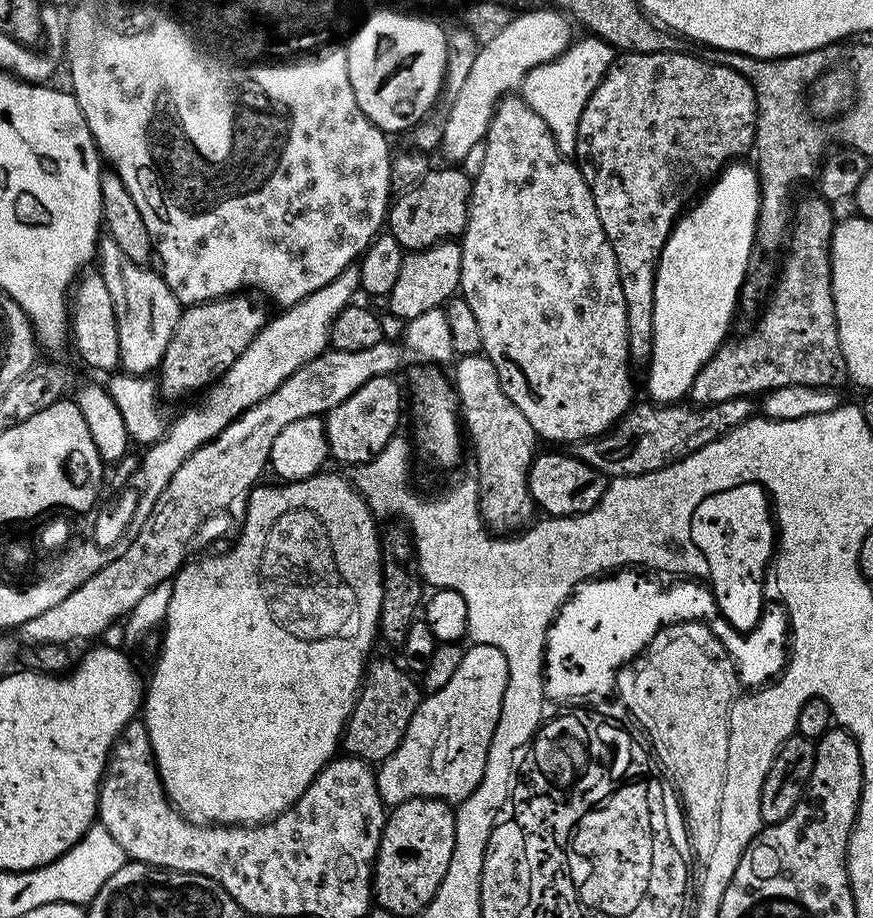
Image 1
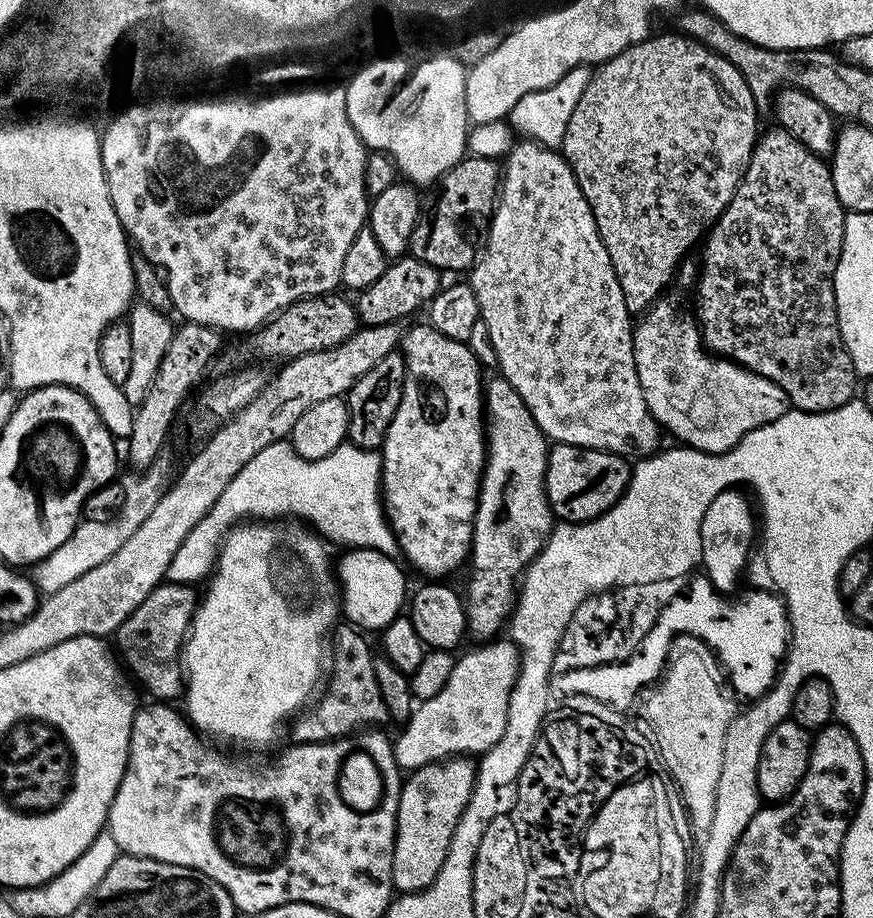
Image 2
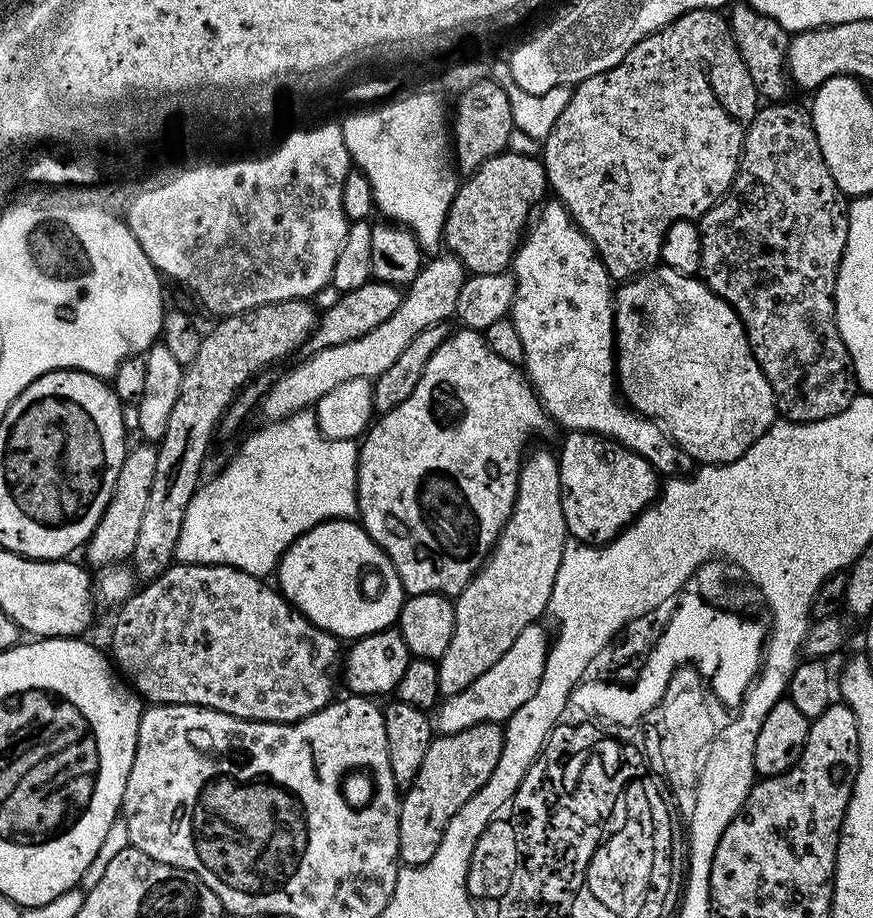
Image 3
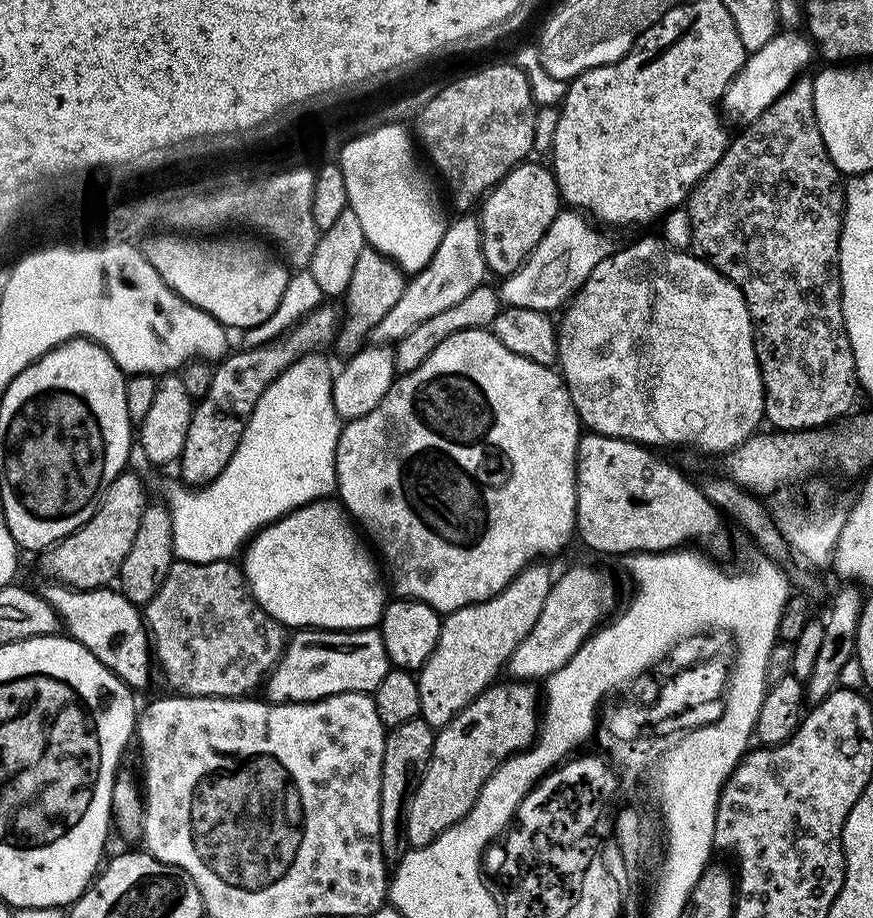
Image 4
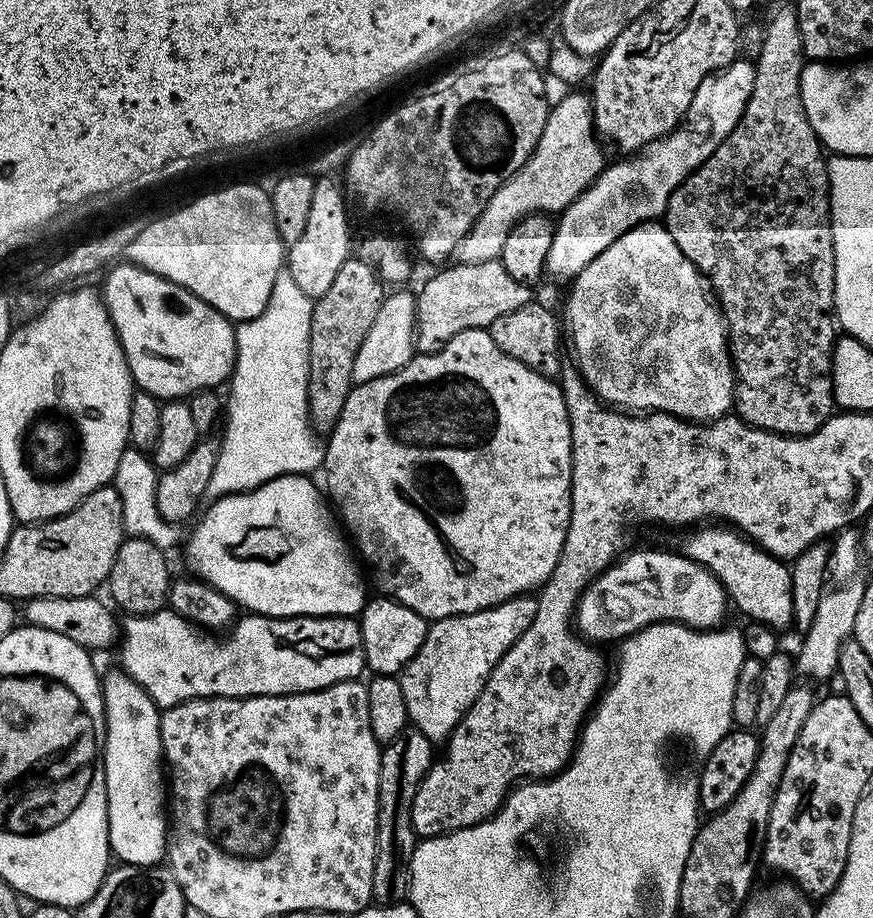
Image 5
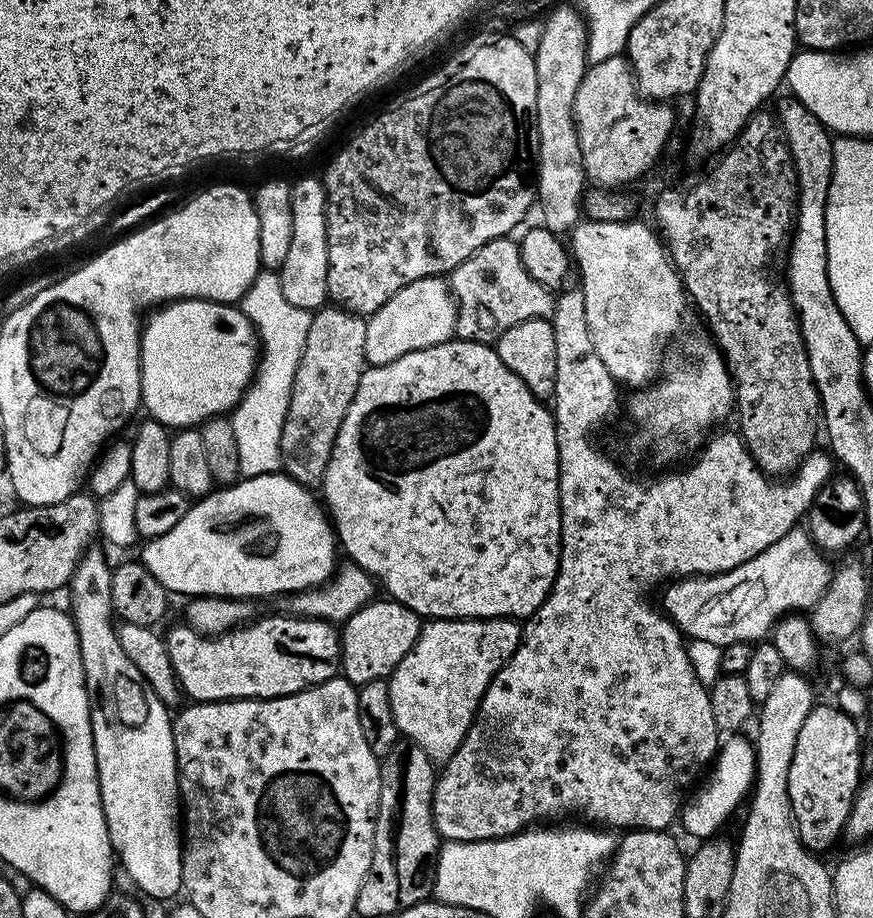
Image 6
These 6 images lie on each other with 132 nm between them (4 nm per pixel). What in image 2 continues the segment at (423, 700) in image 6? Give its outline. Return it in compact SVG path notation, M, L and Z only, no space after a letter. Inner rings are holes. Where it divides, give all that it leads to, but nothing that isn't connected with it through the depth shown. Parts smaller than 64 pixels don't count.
M493 376L493 380L489 379L484 389L486 459L484 474L480 478L480 498L476 502L476 521L472 527L472 577L468 580L468 596L466 592L468 632L476 635L480 642L491 641L503 624L505 627L516 603L518 581L527 572L532 559L542 551L554 527L552 507L544 485L550 441L538 422L534 422L534 414L530 414L518 390L514 390L514 386L510 386L510 382L503 376Z

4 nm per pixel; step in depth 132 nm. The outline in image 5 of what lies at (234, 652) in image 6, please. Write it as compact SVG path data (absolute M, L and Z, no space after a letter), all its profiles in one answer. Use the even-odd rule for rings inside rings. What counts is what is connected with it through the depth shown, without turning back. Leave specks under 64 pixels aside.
M165 606L160 611L149 616L128 616L122 624L122 635L118 640L120 648L120 664L131 680L138 682L146 690L146 694L156 703L156 707L163 710L173 708L179 704L186 703L187 700L197 698L243 698L245 696L292 696L295 692L317 692L323 688L334 686L343 680L360 680L366 672L364 663L364 647L362 646L362 630L359 619L350 616L262 616L259 614L244 614L233 623L215 640L215 635L201 630L195 624L191 624L186 618L182 618L177 612Z

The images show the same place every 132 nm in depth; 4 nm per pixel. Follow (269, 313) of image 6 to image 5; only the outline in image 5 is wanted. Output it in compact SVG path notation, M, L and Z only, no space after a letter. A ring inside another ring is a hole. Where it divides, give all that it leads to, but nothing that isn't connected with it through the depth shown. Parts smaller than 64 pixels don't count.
M282 270L278 274L278 278L274 278L274 290L270 290L270 302L266 306L266 310L262 310L262 314L258 314L258 318L250 318L249 320L239 321L235 325L236 330L236 366L232 369L232 374L230 377L230 385L232 384L232 389L229 390L228 396L226 392L226 424L228 420L228 429L224 432L224 440L219 441L220 453L218 454L218 466L214 466L214 474L210 474L210 483L207 486L207 497L219 498L222 496L230 496L234 492L249 492L252 488L257 488L262 486L266 482L270 482L274 478L279 476L302 476L305 474L312 474L323 465L324 463L324 448L322 447L316 439L318 439L317 433L314 431L311 420L308 419L308 375L310 374L310 318L312 317L312 305L314 303L313 297L302 294L302 290L294 282L294 277L290 275L287 270Z

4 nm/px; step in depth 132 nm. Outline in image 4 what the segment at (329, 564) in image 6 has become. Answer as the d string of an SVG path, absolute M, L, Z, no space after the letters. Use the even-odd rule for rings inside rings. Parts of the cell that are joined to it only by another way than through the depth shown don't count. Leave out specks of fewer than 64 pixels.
M335 499L315 500L313 504L296 508L273 524L267 524L248 541L242 552L244 577L248 579L248 588L262 610L266 610L266 614L270 614L279 624L289 629L376 628L381 614L384 613L386 584L385 581L384 584L380 581L380 572L376 569L377 561L373 553L368 553L363 543L365 541L361 533L354 527L347 511Z

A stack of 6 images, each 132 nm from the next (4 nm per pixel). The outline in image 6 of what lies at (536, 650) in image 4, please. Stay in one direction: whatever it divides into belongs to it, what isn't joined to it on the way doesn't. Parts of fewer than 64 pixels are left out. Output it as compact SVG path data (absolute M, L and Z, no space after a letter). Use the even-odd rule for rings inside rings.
M803 527L792 528L774 546L766 546L762 554L750 558L742 566L718 576L685 578L669 583L663 589L662 611L669 620L679 626L685 637L701 644L726 645L730 642L760 642L771 633L783 616L810 610L822 598L834 575L834 568L828 565L829 557L818 547L815 539Z

